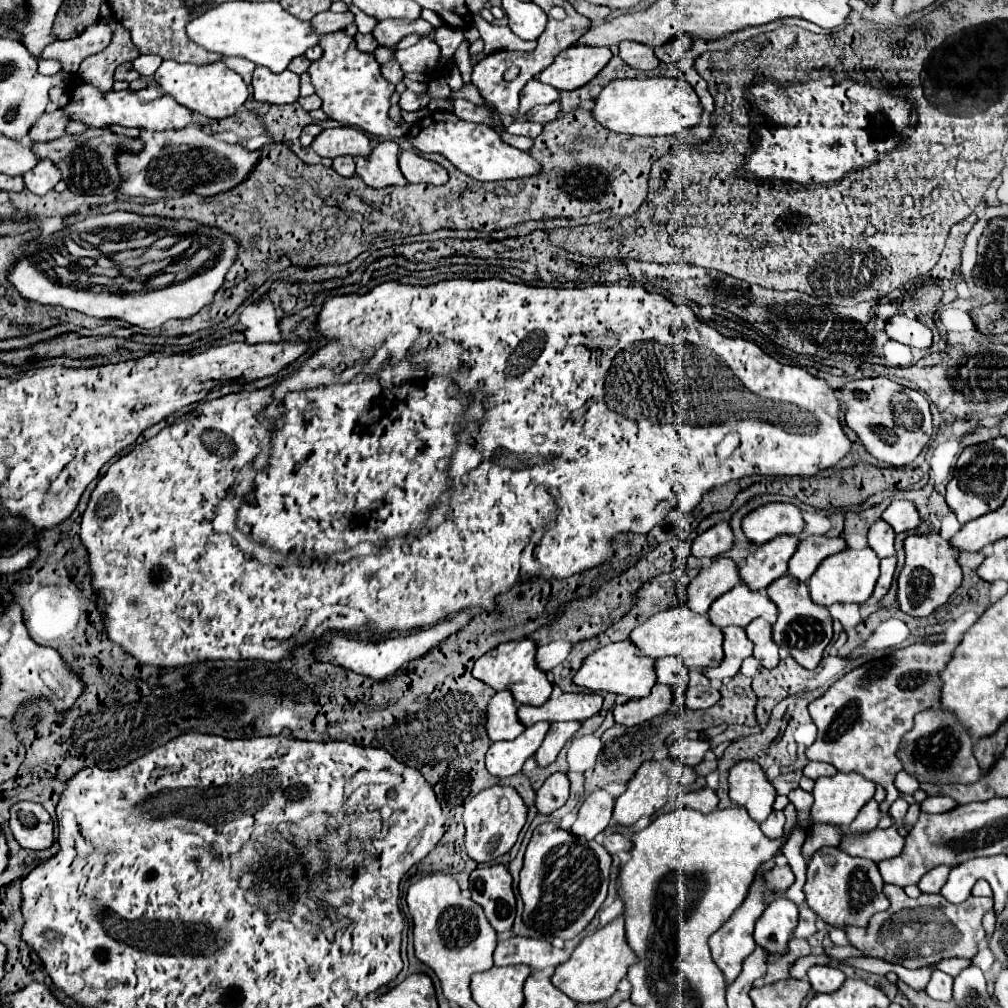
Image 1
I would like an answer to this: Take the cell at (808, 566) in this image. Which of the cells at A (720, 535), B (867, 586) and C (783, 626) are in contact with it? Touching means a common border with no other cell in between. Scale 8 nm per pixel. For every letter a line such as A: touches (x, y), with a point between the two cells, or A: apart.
A: apart
B: touches (823, 560)
C: touches (796, 578)

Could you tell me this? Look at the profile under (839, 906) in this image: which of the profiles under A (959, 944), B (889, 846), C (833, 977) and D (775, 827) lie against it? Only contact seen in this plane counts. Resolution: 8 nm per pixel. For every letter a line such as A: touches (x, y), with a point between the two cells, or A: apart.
A: touches (874, 913)
B: touches (858, 856)
C: apart
D: apart

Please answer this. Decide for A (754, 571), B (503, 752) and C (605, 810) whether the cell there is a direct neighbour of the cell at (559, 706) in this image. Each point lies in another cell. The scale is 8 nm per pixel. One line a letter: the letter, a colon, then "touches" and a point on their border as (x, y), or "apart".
A: apart
B: touches (539, 722)
C: apart

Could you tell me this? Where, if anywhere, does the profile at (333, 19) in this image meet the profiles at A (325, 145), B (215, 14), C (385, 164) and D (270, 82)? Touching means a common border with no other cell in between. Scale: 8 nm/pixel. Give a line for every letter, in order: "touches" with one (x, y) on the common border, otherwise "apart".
A: apart
B: touches (313, 29)
C: apart
D: apart

